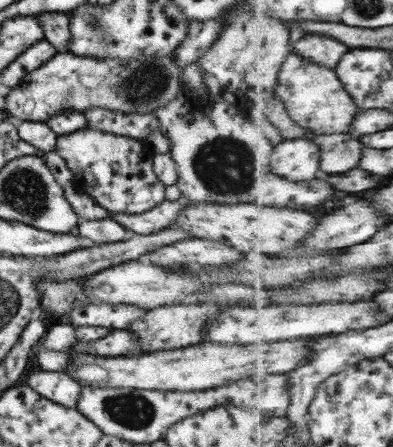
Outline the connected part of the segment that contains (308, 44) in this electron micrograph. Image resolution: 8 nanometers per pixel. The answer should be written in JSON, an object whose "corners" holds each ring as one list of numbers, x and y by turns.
{"corners":[[309,34,294,44,294,51,312,63,337,68,343,57,353,49,334,36]]}

